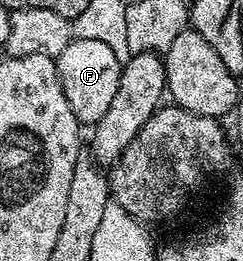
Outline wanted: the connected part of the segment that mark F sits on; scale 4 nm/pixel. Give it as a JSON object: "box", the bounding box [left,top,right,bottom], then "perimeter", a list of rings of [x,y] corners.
{"box":[57,38,123,124],"perimeter":[[[75,38],[61,52],[57,59],[61,88],[65,92],[65,100],[69,100],[69,108],[73,108],[73,116],[81,124],[94,124],[105,116],[109,104],[113,104],[113,96],[117,96],[117,84],[121,80],[123,64],[119,63],[112,48],[101,40]]]}

